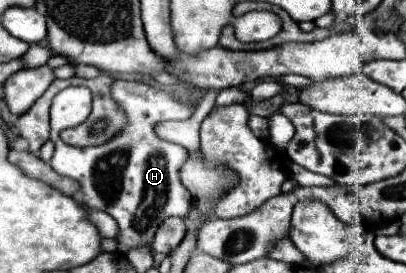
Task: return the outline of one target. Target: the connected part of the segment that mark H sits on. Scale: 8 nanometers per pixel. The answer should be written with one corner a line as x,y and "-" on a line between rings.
116,80
112,96
128,114
128,128
108,144
96,148
74,148
64,144
60,138
64,128
74,128
88,118
88,110
92,108
90,90
72,86
54,96
50,108
50,140
56,144
56,152
50,166
58,174
80,182
80,190
84,194
82,202
86,206
108,212
118,222
118,252
126,254
132,248
150,246
158,226
166,218
188,216
192,200
178,176
178,170
186,160
186,148
160,140
154,134
154,124
164,120
186,120
194,114
194,110
178,100
168,100
166,92
144,82

